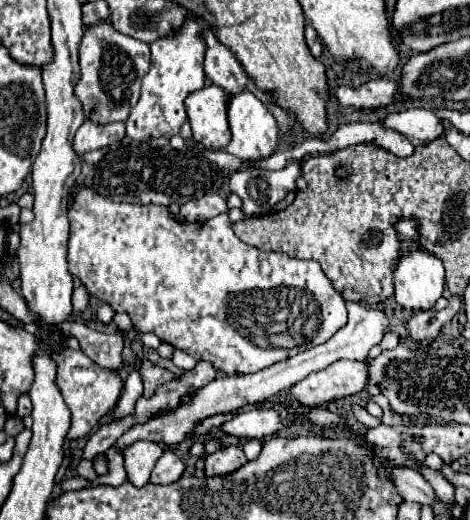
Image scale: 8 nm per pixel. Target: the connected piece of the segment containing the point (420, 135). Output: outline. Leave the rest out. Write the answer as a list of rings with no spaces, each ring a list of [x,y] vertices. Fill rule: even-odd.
[[[406,108],[402,112],[386,114],[386,118],[380,120],[380,126],[400,132],[414,146],[428,144],[444,132],[442,120],[432,110],[424,108]]]

